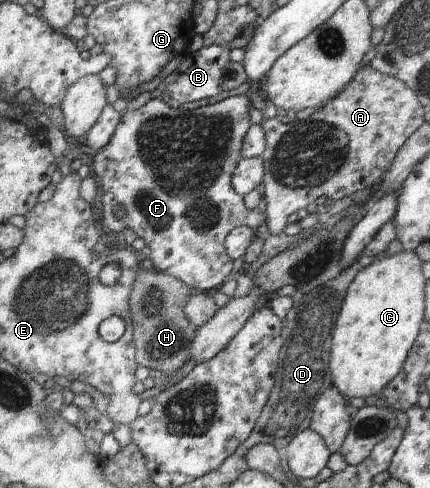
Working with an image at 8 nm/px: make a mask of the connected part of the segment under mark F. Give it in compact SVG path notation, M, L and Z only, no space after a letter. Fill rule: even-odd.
M254 88L246 94L229 97L214 105L208 105L186 112L180 108L173 109L173 107L169 107L165 101L162 101L160 98L155 98L139 109L124 114L115 135L113 135L112 141L103 150L98 151L94 159L94 164L92 165L92 175L103 190L101 201L103 205L104 223L112 231L112 234L115 237L120 237L122 231L131 229L136 233L137 237L144 240L149 250L151 250L149 256L154 268L158 271L163 271L163 273L169 273L174 277L180 278L181 281L187 283L187 285L197 289L197 292L205 292L209 291L209 289L215 290L215 287L219 287L221 283L226 283L225 279L227 279L227 275L229 275L229 271L231 271L231 259L229 259L225 253L223 243L225 237L232 232L233 227L243 226L248 229L253 229L253 227L259 227L261 223L265 223L265 217L257 208L254 208L253 211L249 211L249 209L243 205L243 199L241 199L239 194L236 194L236 191L232 188L232 178L229 177L229 173L221 171L221 169L233 169L242 159L240 156L240 146L243 144L245 133L248 132L249 128L249 115L247 115L249 109L251 109L251 103L249 103L249 99L247 99L249 95L256 95L259 100L262 98L258 89ZM119 206L123 206L123 214L122 217L118 219L117 215L115 215L115 208Z

